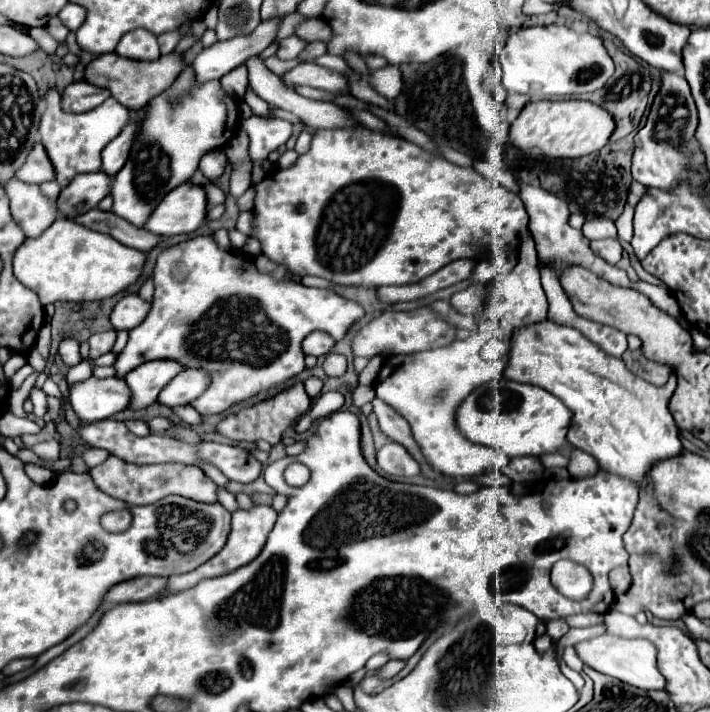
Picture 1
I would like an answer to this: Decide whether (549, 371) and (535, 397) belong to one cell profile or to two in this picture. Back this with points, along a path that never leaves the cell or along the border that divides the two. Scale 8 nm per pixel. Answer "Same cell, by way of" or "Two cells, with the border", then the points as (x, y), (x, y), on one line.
Two cells, with the border (504, 378), (512, 382), (539, 386), (557, 396), (571, 410), (571, 426), (569, 427), (567, 438), (571, 445), (575, 446), (575, 449)

